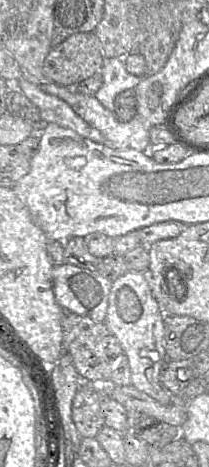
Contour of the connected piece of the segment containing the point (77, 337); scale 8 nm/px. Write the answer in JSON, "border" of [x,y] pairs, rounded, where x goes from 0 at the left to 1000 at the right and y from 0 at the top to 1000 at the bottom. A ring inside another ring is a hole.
{"border":[[[306,666],[297,709],[301,754],[340,762],[349,782],[388,807],[435,818],[507,818],[555,779],[555,767],[589,756],[589,749],[502,692],[455,690],[416,677]]]}

